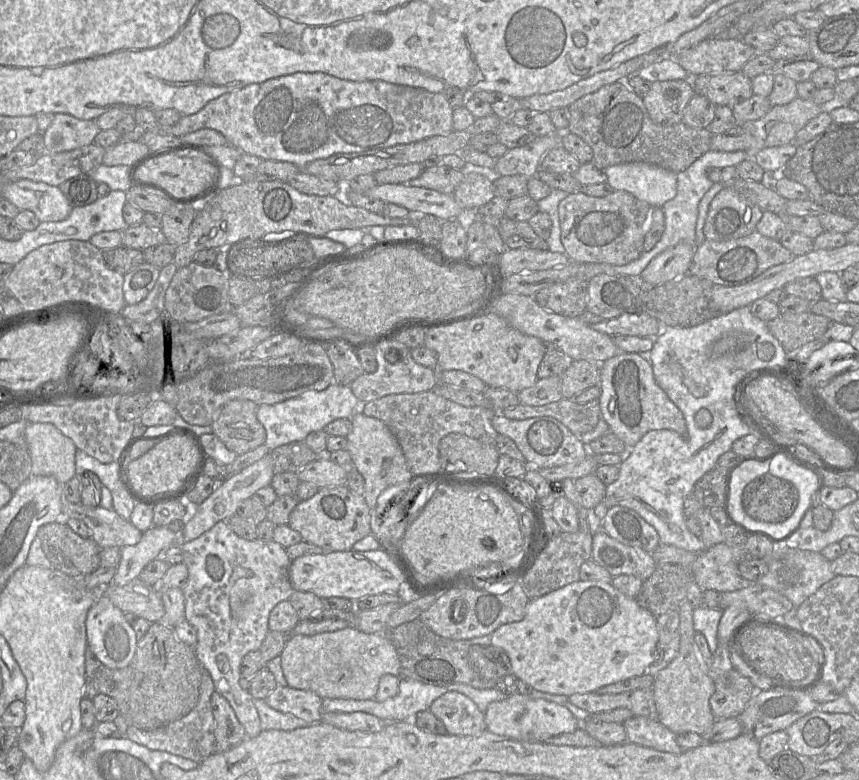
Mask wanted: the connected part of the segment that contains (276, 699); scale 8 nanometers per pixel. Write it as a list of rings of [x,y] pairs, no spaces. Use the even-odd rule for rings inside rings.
[[[277,685],[264,701],[271,708],[290,713],[309,724],[321,722],[322,698],[312,691]]]

